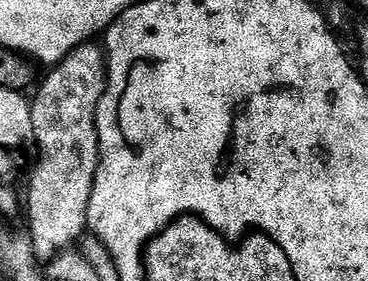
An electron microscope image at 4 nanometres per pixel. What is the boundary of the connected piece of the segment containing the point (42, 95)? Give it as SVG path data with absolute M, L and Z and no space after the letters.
M88 41L70 48L44 79L42 76L34 92L35 99L33 95L30 100L33 143L39 146L39 160L27 183L27 221L31 225L29 234L34 254L43 261L78 244L87 227L87 203L91 200L99 164L99 130L95 118L107 88L107 56L97 44Z

